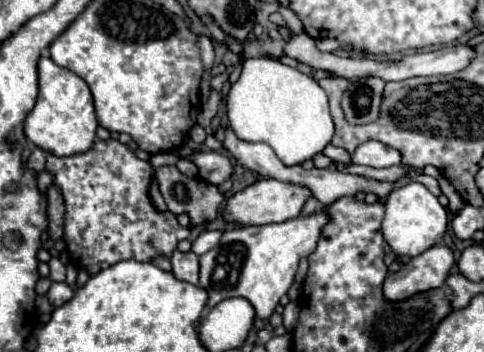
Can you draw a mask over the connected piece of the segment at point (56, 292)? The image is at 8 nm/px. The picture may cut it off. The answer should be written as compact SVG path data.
M65 281L63 283L53 283L47 297L53 303L53 307L61 307L65 301L69 301L73 297L73 287L69 287Z

